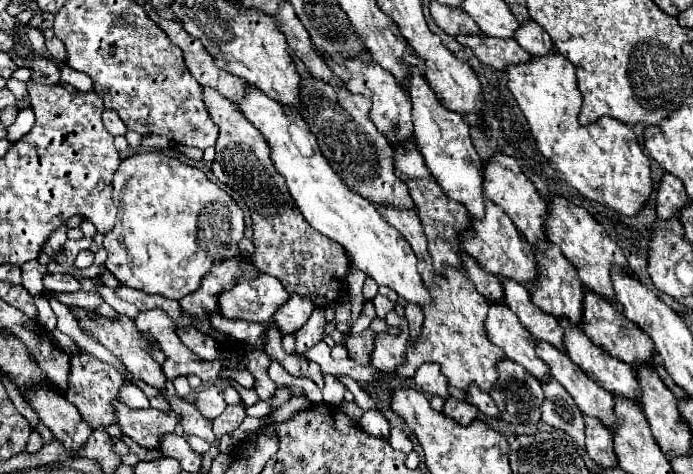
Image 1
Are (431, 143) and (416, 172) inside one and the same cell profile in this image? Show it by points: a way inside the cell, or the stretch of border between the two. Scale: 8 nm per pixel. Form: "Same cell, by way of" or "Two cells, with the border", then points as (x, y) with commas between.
Two cells, with the border (413, 141), (422, 153), (428, 170), (436, 179), (436, 182), (440, 184), (445, 195), (452, 200), (464, 204), (471, 218)

